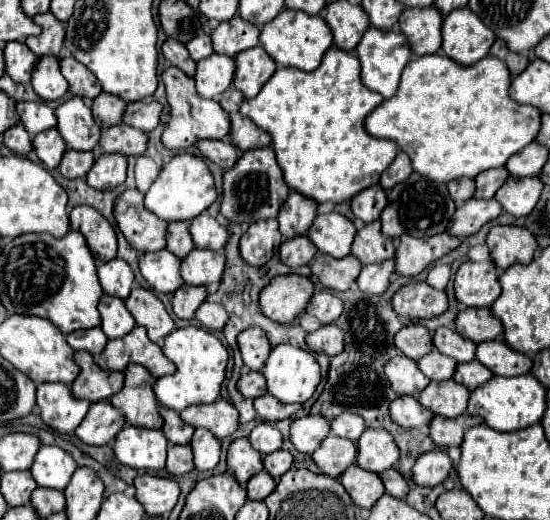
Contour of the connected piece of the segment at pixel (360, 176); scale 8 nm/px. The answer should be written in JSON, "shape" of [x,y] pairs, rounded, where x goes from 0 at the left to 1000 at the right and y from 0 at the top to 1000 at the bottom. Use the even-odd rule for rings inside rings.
{"shape":[[[602,88],[587,108],[587,119],[569,138],[547,138],[536,131],[504,131],[496,150],[485,154],[475,177],[460,192],[445,192],[438,200],[438,219],[460,231],[464,242],[482,250],[493,262],[493,281],[504,300],[504,315],[515,331],[518,354],[544,369],[555,381],[587,388],[627,388],[649,369],[689,350],[693,331],[715,312],[722,296],[722,281],[711,269],[682,269],[660,246],[660,231],[671,215],[678,215],[696,188],[689,181],[667,173],[653,158],[653,115],[642,100],[616,96]]]}

